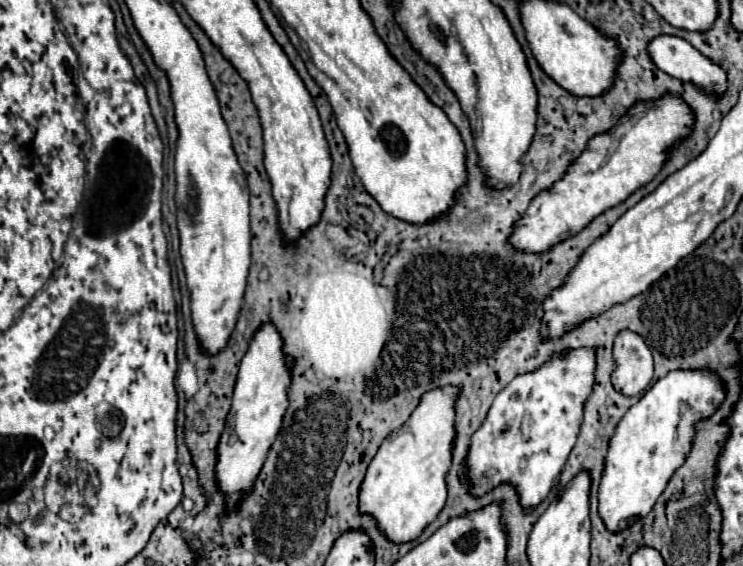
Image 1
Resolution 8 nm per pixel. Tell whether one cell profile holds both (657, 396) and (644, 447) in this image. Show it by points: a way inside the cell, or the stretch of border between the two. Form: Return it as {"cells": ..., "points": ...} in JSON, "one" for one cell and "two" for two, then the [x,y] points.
{"cells":"one","points":[[668,420]]}

